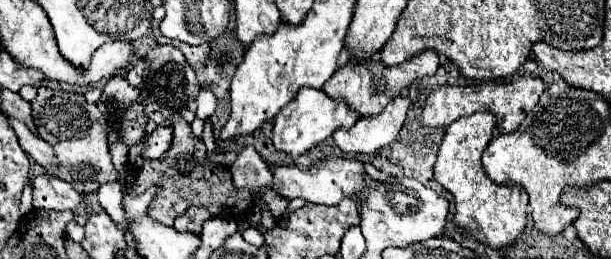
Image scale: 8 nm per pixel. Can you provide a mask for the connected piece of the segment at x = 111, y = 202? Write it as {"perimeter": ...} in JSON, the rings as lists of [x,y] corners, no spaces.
{"perimeter":[[[113,181],[113,183],[105,183],[99,191],[97,191],[97,197],[99,197],[99,203],[101,207],[107,211],[107,215],[111,215],[113,223],[125,233],[127,241],[133,243],[133,235],[129,233],[129,223],[125,219],[125,209],[121,205],[121,183],[119,181]]]}

